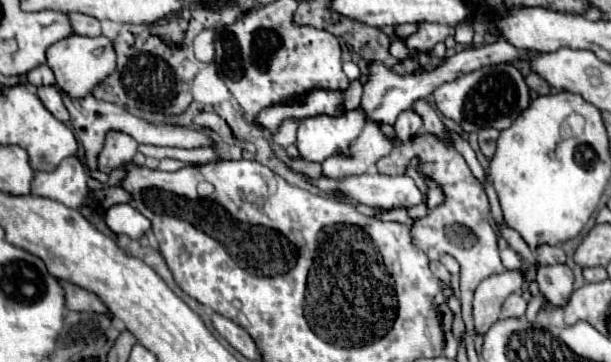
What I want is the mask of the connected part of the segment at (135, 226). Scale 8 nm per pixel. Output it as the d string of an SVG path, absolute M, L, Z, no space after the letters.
M115 204L105 212L105 224L115 234L127 234L129 238L141 238L145 232L151 230L151 222L143 218L133 206L129 204Z

